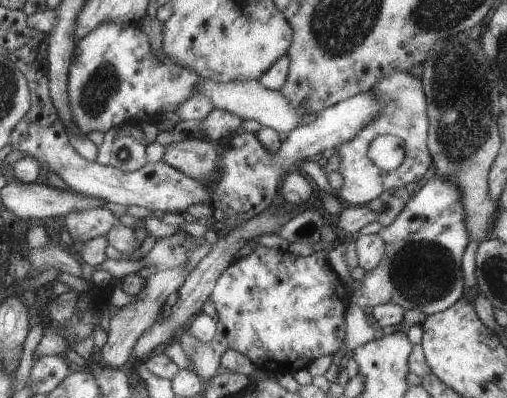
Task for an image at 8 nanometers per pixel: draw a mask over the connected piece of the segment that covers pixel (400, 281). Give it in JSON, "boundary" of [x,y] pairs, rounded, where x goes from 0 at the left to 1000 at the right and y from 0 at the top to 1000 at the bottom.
{"boundary":[[[862,442],[848,450],[832,472],[822,477],[822,485],[809,495],[799,523],[785,538],[785,545],[779,548],[771,563],[755,570],[746,585],[761,613],[759,643],[736,678],[722,683],[718,698],[710,704],[712,724],[692,736],[690,754],[696,764],[718,776],[722,769],[738,771],[759,761],[783,761],[791,774],[797,774],[797,779],[830,779],[830,784],[838,784],[838,789],[856,791],[858,786],[882,779],[892,764],[897,764],[901,754],[905,754],[905,746],[915,744],[913,724],[917,724],[919,709],[915,706],[915,688],[911,686],[911,643],[927,603],[921,588],[921,570],[915,560],[911,492],[907,490],[905,475],[893,460]]]}

